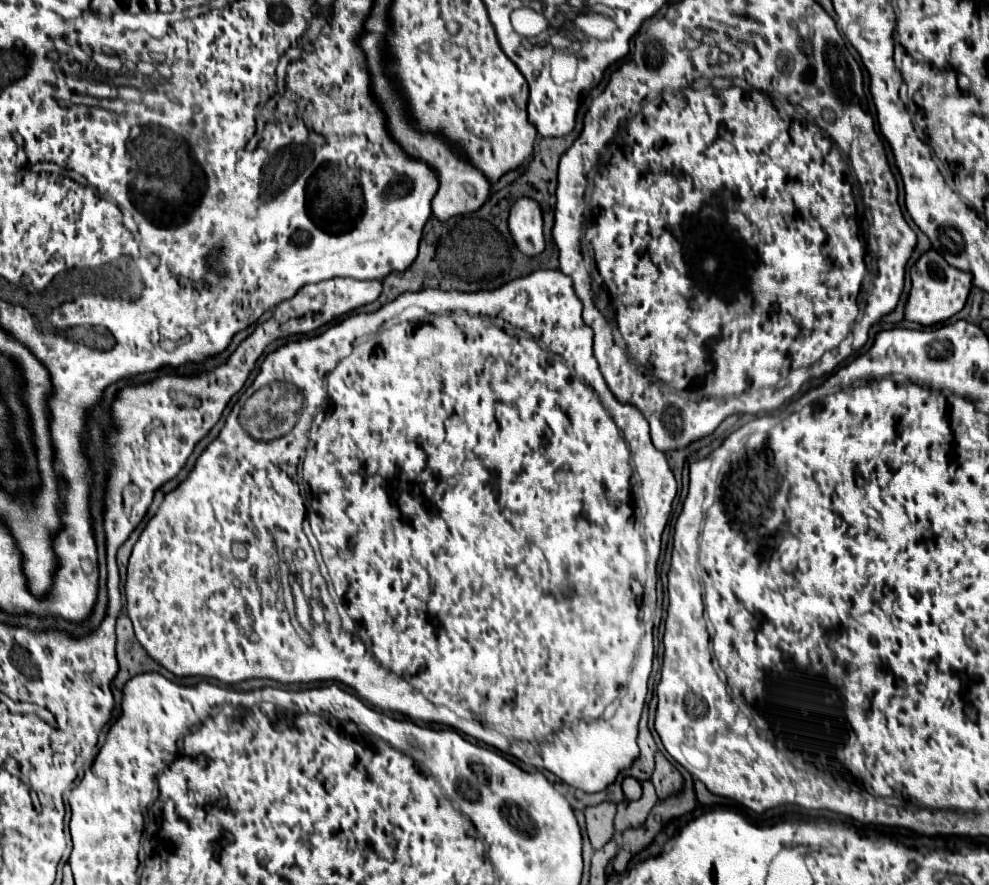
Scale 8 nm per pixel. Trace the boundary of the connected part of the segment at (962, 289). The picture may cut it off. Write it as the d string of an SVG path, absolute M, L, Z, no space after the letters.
M928 249L910 269L910 279L912 279L912 289L908 295L908 301L904 305L904 319L906 321L914 321L920 325L936 325L942 323L946 319L950 319L952 315L956 315L968 297L968 291L972 287L972 277L964 271L952 269L944 257L940 257L940 253L936 253L934 249Z

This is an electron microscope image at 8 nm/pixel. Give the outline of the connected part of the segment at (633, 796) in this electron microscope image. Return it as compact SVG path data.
M626 777L622 781L622 791L624 791L624 799L626 801L636 801L642 795L642 785L634 777Z

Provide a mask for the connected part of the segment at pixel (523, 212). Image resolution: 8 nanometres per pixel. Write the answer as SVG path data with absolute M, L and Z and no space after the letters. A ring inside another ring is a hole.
M520 197L510 209L508 227L516 247L534 257L544 251L544 217L542 207L532 197Z

